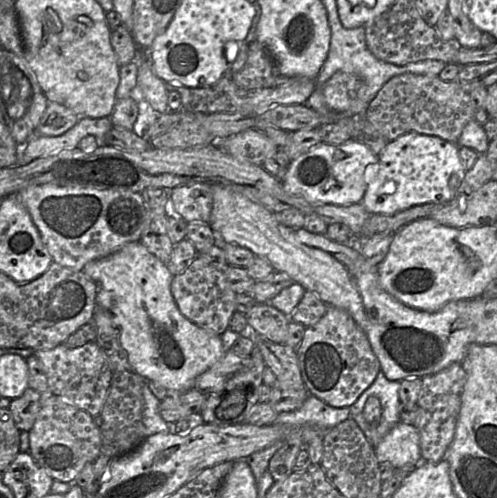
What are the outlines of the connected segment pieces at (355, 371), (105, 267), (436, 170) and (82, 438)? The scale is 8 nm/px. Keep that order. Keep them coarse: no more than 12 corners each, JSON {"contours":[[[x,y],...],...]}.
{"contours":[[[328,306],[296,354],[309,394],[352,406],[381,370],[365,332]],[[140,241],[85,265],[136,373],[171,392],[225,354]],[[389,142],[361,200],[371,214],[447,203],[466,172],[456,143]],[[41,394],[29,454],[74,482],[101,453],[89,413]]]}

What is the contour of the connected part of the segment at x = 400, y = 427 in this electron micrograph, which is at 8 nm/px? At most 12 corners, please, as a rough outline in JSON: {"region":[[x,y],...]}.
{"region":[[397,423],[374,446],[395,469],[422,461],[415,425]]}

